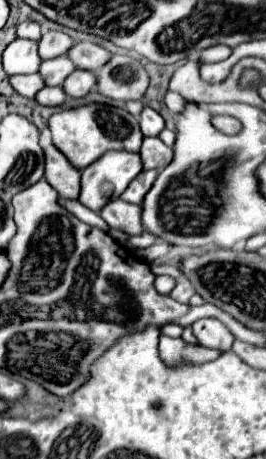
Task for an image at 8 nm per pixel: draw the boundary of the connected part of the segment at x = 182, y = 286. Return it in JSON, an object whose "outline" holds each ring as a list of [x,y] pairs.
{"outline":[[[180,278],[178,280],[178,284],[176,284],[176,288],[172,290],[172,298],[176,300],[176,302],[182,302],[182,304],[188,304],[188,300],[190,300],[190,296],[194,294],[194,286],[186,280],[186,278]]]}

